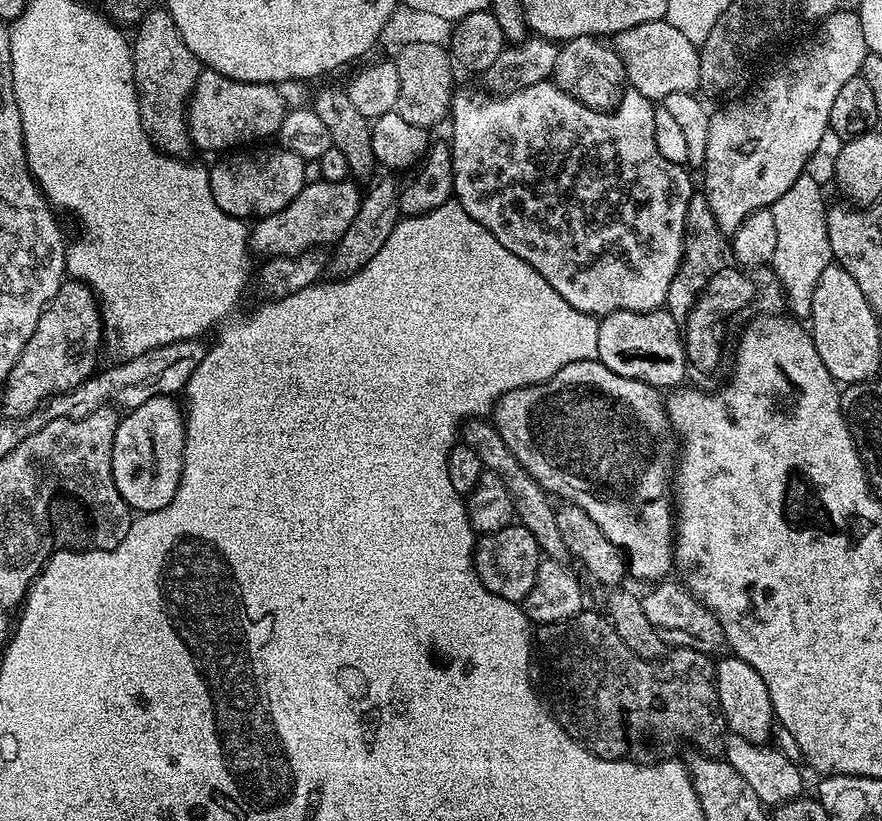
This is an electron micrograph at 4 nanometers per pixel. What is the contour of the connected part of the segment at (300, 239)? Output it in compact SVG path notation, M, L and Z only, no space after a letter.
M317 179L305 183L304 188L282 210L269 216L259 217L250 228L250 248L261 252L264 258L281 256L297 256L309 250L320 250L329 244L335 245L347 227L354 222L354 214L358 214L362 199L361 189L356 189L351 179L342 182L330 182Z

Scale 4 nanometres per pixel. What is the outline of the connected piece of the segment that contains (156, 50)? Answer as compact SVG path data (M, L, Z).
M163 6L147 12L135 32L136 41L130 44L132 82L138 94L142 128L148 131L148 137L159 151L167 152L169 156L187 157L190 141L186 105L200 77L201 62L190 46L186 46L174 18Z

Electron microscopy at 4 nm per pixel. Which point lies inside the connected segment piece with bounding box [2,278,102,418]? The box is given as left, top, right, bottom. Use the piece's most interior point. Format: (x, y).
(61, 354)

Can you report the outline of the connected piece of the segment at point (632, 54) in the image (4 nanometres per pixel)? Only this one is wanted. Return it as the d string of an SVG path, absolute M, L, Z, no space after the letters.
M667 19L642 22L642 26L630 26L630 30L616 33L614 43L619 67L632 83L629 84L631 91L642 94L647 100L663 102L666 94L695 93L700 88L700 49L690 42L690 38L686 38L686 34L682 34L682 30L674 30L674 26Z

